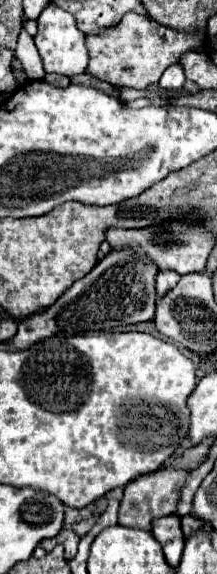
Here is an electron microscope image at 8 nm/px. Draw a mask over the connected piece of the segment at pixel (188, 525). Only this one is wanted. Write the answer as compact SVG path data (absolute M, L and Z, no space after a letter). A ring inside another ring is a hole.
M191 514L179 516L179 520L181 520L181 528L183 528L183 534L185 534L185 536L189 536L189 534L193 534L193 530L199 530L199 528L201 528L199 520L193 518Z

